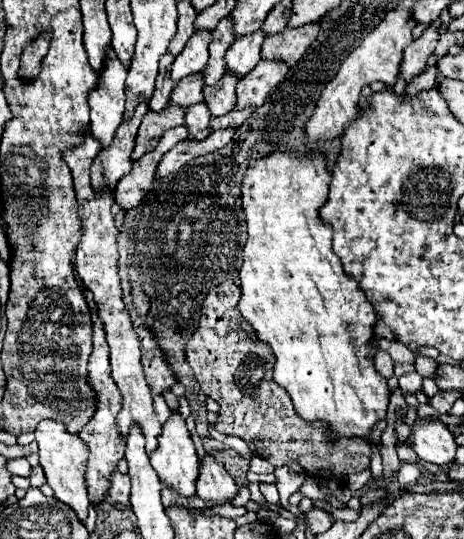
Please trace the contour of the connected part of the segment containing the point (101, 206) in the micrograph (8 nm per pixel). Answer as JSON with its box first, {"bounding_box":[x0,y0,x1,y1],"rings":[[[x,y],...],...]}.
{"bounding_box":[64,132,162,452],"rings":[[[86,132],[82,146],[68,150],[64,154],[64,162],[68,164],[68,168],[72,172],[74,192],[76,192],[76,200],[78,200],[78,212],[80,212],[80,220],[82,220],[82,246],[76,252],[76,272],[78,272],[78,278],[80,278],[84,290],[92,292],[96,308],[98,308],[98,316],[104,322],[106,340],[110,346],[112,378],[118,384],[122,398],[124,398],[124,406],[116,418],[116,424],[124,438],[128,434],[128,428],[132,424],[138,424],[146,436],[146,450],[150,452],[158,444],[158,434],[160,434],[162,426],[152,408],[152,394],[150,394],[150,388],[148,388],[144,372],[142,372],[140,342],[134,332],[130,312],[122,300],[122,286],[120,286],[120,276],[118,276],[118,244],[116,244],[118,230],[114,226],[114,216],[110,212],[114,198],[106,198],[106,194],[96,194],[90,184],[90,166],[100,150],[102,150],[102,146],[98,146],[98,142],[94,142],[94,138],[90,138],[90,134]]]}

